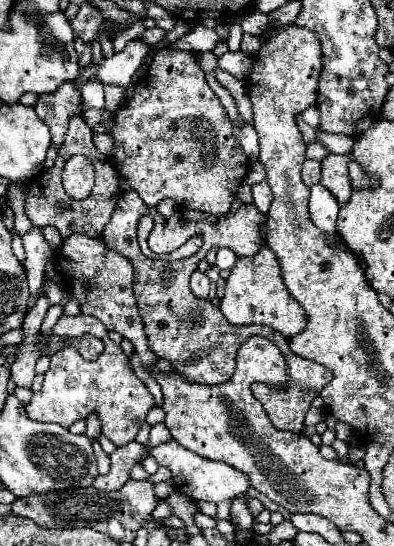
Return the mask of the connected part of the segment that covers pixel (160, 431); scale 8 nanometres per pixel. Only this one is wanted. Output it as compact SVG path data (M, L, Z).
M159 422L159 424L155 424L155 426L151 428L149 440L145 443L145 448L152 450L157 444L163 444L163 442L167 442L167 440L171 440L171 434L169 434L167 426L165 426L163 422Z

